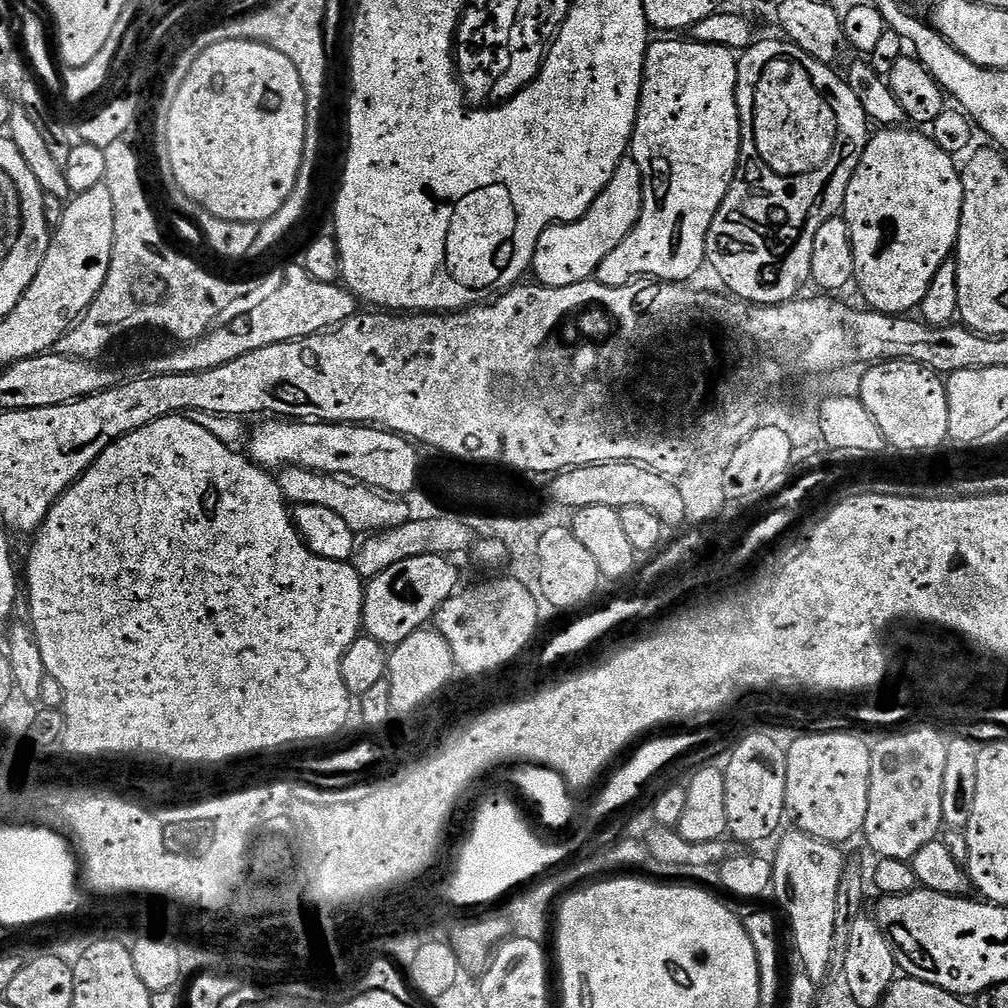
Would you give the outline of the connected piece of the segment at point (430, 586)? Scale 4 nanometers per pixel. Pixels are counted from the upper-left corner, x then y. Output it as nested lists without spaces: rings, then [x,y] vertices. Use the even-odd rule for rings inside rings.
[[[419,556],[406,562],[397,562],[367,581],[364,590],[363,631],[379,644],[395,646],[410,634],[421,631],[433,619],[442,605],[457,591],[460,576],[444,556]],[[433,572],[432,580],[428,575]]]

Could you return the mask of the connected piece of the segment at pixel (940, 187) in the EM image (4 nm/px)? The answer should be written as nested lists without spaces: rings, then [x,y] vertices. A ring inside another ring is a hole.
[[[885,127],[883,130],[877,131],[876,136],[873,135],[869,139],[864,153],[860,159],[860,164],[856,167],[856,173],[850,178],[850,186],[846,190],[846,198],[844,199],[844,207],[842,209],[842,219],[848,226],[848,235],[852,237],[852,253],[854,254],[854,262],[856,263],[855,283],[860,283],[860,292],[864,295],[864,300],[869,309],[885,313],[889,316],[899,317],[901,314],[911,313],[913,310],[919,309],[922,298],[926,298],[926,290],[930,290],[930,282],[934,282],[934,274],[938,274],[938,270],[942,266],[942,262],[946,262],[955,253],[956,239],[960,233],[960,219],[962,218],[962,210],[964,209],[964,182],[962,172],[959,167],[952,165],[953,157],[941,150],[932,139],[931,135],[922,133],[920,130],[912,130],[916,132],[907,132],[908,128],[901,127]]]

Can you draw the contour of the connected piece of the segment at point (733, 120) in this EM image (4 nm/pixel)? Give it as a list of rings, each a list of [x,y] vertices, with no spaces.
[[[684,38],[656,39],[649,43],[646,54],[644,85],[640,91],[640,113],[636,116],[636,129],[630,145],[630,159],[640,167],[640,173],[644,175],[644,205],[632,233],[613,252],[606,254],[606,258],[602,260],[602,266],[598,266],[594,277],[602,286],[610,286],[611,288],[627,288],[636,282],[632,280],[638,279],[639,276],[652,276],[648,278],[656,282],[688,282],[688,279],[700,267],[703,269],[706,264],[704,247],[708,231],[726,198],[728,189],[733,187],[734,181],[737,179],[736,167],[740,164],[740,108],[736,105],[736,83],[740,80],[740,72],[736,69],[737,53],[726,46],[704,44],[695,38],[689,38],[689,40],[680,40]]]

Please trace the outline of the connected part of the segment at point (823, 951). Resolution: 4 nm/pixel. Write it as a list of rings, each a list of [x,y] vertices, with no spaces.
[[[799,830],[785,831],[773,855],[773,887],[789,922],[801,971],[812,984],[823,985],[829,977],[829,962],[836,917],[838,883],[846,861],[837,845],[814,839]]]

